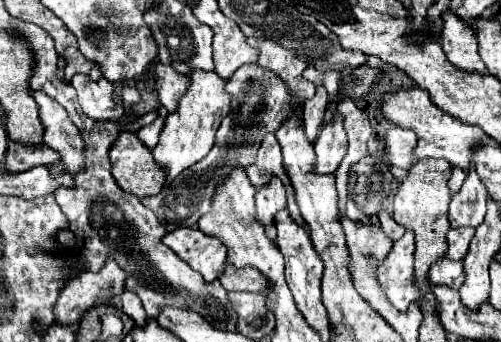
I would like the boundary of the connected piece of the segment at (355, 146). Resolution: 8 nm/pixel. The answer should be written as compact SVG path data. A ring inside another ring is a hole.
M345 96L337 98L335 108L345 118L345 130L347 130L348 139L347 154L334 172L340 216L346 213L348 172L353 164L359 162L367 154L365 142L371 136L371 126L369 126L367 116L363 114L363 106L357 104L355 100L345 98Z

